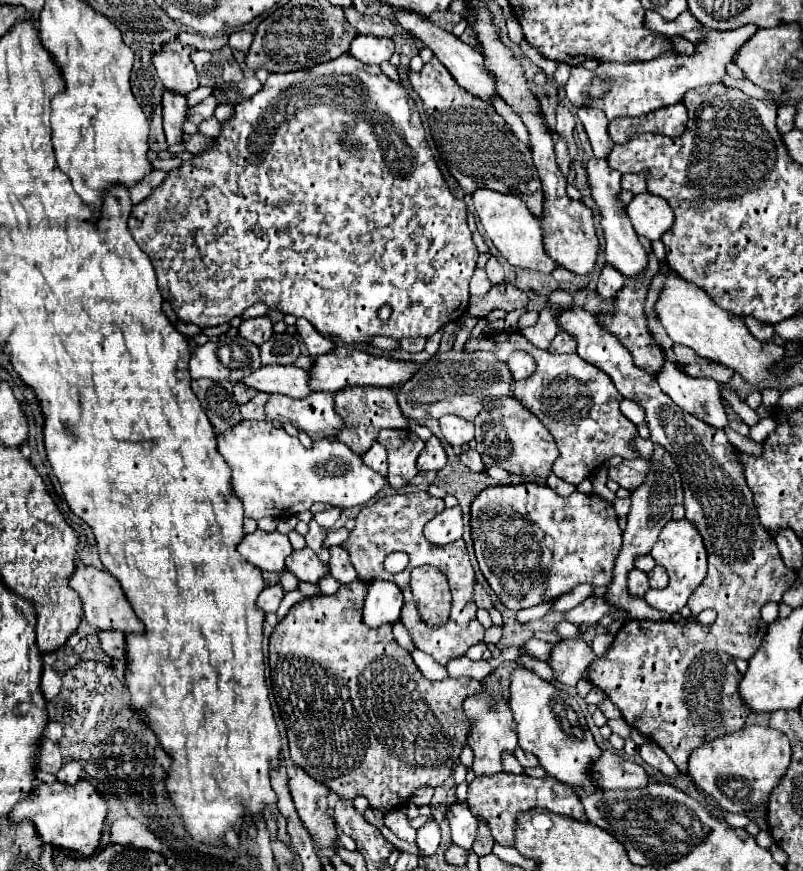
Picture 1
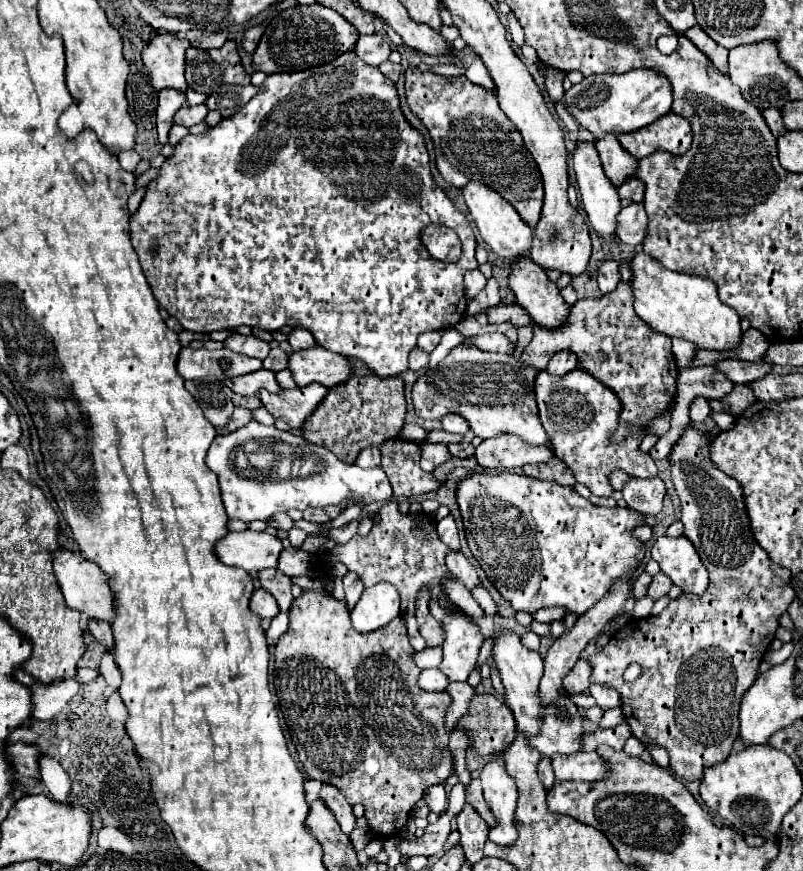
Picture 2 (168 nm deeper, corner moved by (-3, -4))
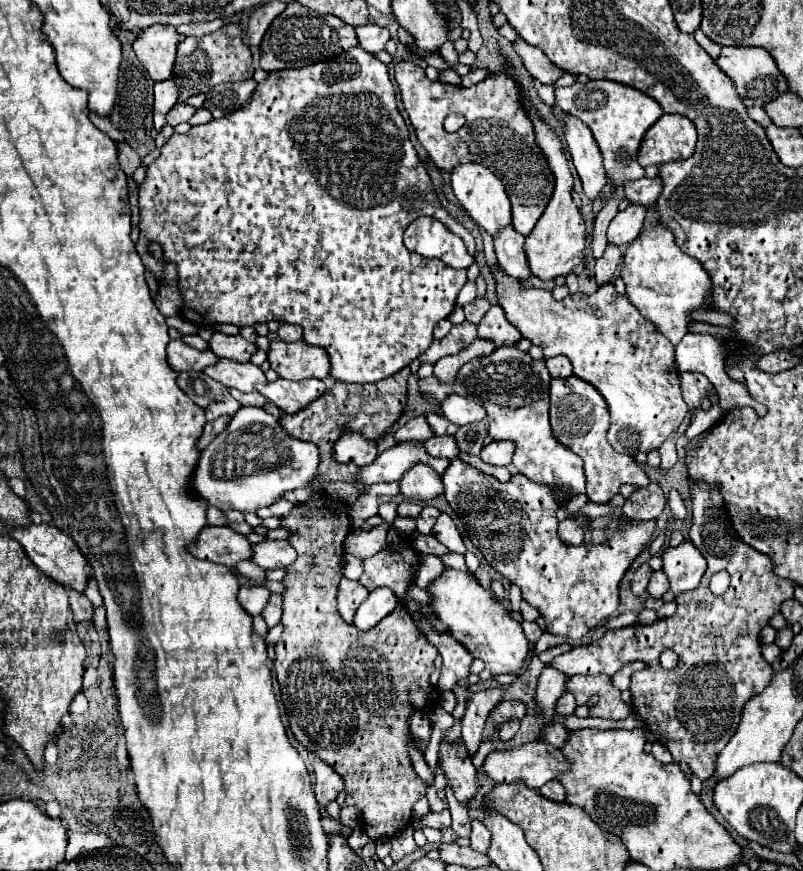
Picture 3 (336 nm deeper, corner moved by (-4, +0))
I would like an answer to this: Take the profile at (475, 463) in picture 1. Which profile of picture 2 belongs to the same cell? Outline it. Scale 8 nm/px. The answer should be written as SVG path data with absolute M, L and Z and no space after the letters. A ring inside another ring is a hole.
M459 442L459 444L447 444L451 456L457 456L457 458L469 458L475 454L475 446L471 442Z

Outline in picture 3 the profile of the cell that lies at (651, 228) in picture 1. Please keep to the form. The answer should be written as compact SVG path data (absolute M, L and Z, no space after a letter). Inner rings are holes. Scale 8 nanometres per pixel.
M630 204L628 208L620 210L612 218L612 222L608 226L608 232L606 232L608 242L614 244L614 246L634 242L640 236L640 232L642 232L644 218L646 218L646 208L644 206Z

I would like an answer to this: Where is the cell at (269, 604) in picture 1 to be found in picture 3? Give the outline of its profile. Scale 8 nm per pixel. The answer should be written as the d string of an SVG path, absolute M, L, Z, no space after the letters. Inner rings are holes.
M242 584L240 592L238 592L238 602L242 604L242 608L252 614L258 616L262 614L262 610L266 608L268 600L270 600L272 592L264 586L250 586L250 584Z

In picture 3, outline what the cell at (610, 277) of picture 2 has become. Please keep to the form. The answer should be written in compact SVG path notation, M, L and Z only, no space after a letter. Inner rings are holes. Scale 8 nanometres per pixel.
M604 250L602 258L596 260L596 282L598 286L604 286L612 280L618 264L620 264L620 250Z

